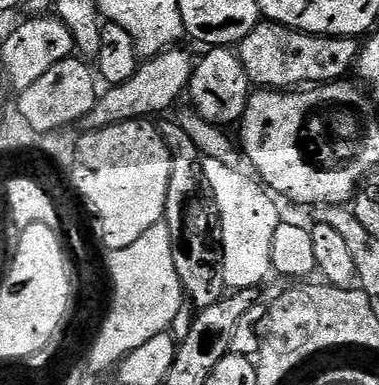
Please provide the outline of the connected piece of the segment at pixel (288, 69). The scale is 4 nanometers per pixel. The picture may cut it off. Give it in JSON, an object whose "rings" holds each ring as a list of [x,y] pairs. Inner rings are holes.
{"rings":[[[261,22],[250,34],[236,45],[236,51],[251,85],[262,90],[298,90],[303,86],[332,84],[343,79],[346,71],[353,69],[358,62],[360,44],[353,36],[314,36],[283,24]]]}

